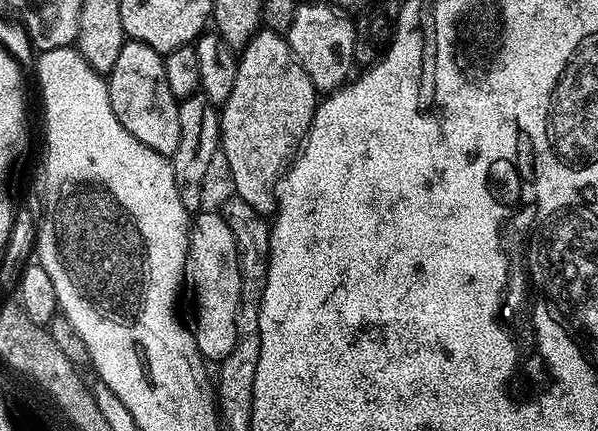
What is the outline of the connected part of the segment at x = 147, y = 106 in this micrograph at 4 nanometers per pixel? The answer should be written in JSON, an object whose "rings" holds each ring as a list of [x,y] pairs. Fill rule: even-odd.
{"rings":[[[133,39],[124,42],[106,80],[109,105],[113,105],[117,121],[121,121],[128,133],[141,141],[141,145],[147,145],[149,149],[171,157],[181,141],[181,124],[178,121],[180,100],[175,98],[173,89],[169,89],[163,61],[164,56],[160,52]]]}

